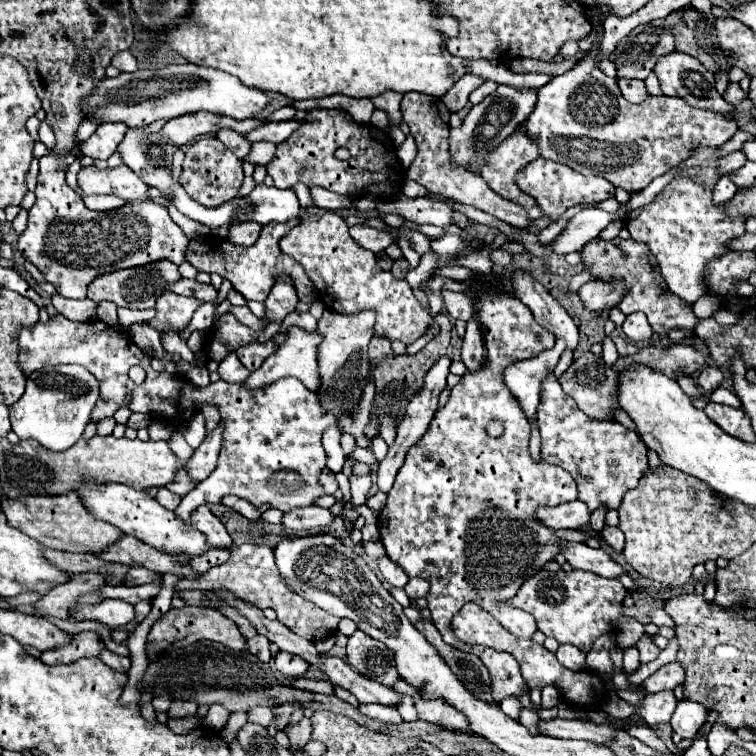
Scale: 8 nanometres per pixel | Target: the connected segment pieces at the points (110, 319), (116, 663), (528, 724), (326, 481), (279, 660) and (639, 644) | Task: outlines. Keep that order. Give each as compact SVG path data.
M109 301L97 303L97 318L108 326L119 325L117 317L117 306Z
M107 648L101 650L99 660L103 660L109 668L113 668L113 670L117 670L117 672L127 672L127 658L121 658L121 656L109 652Z
M522 708L519 716L519 722L523 724L531 734L538 734L537 721L539 716L536 711Z
M325 468L325 470L321 472L321 484L323 484L323 488L325 488L327 494L335 494L335 490L339 488L339 486L337 486L337 480L335 480L335 474L329 472L329 468Z
M279 652L275 658L275 666L283 676L289 676L289 678L299 678L309 668L309 664L301 656L295 656L289 652Z
M643 634L643 636L635 642L635 648L639 650L639 654L641 654L641 662L643 662L643 664L655 660L655 658L659 656L659 652L661 652L661 650L651 642L651 638L649 638L647 634Z

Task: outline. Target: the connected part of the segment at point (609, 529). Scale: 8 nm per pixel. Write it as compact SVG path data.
M605 526L605 530L603 530L603 540L609 542L615 550L623 550L625 534L623 534L621 528L617 528L617 526Z

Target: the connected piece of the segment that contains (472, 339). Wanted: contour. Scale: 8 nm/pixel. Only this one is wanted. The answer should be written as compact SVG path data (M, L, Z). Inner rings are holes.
M471 318L471 320L467 320L467 332L463 336L463 346L461 346L461 358L467 366L467 370L481 368L483 354L485 354L485 346L483 346L481 328L479 328L479 322L475 318Z

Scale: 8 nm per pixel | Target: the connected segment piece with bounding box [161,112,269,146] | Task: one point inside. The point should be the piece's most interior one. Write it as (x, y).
(180, 131)

